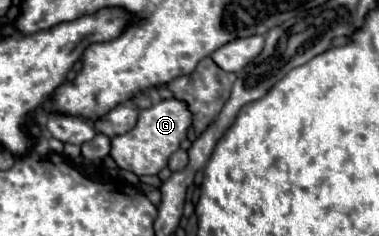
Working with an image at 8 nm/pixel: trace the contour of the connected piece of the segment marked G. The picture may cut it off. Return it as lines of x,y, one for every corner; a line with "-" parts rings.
167,98
155,102
153,106
139,112
137,126
131,132
111,140
111,156
119,168
131,170
137,176
157,174
161,168
167,166
169,156
175,150
179,150
179,144
187,138
189,126
191,126
191,112
183,100

